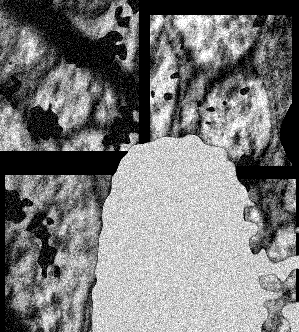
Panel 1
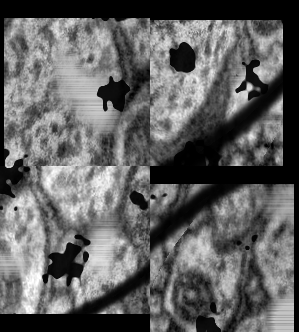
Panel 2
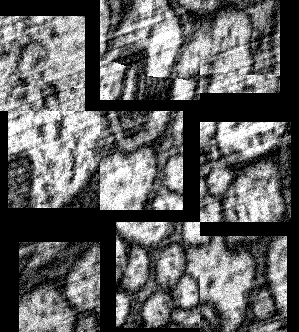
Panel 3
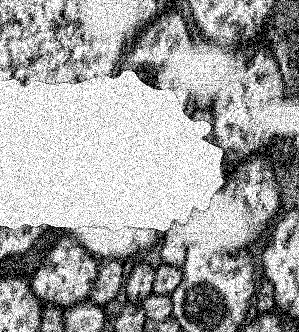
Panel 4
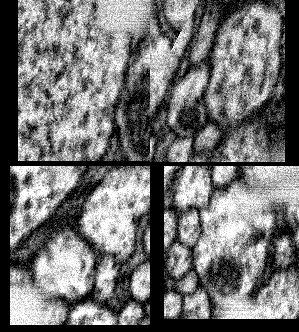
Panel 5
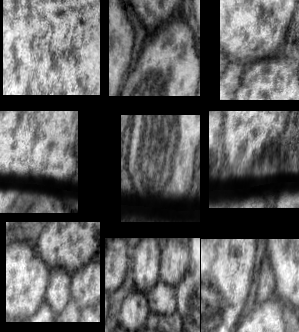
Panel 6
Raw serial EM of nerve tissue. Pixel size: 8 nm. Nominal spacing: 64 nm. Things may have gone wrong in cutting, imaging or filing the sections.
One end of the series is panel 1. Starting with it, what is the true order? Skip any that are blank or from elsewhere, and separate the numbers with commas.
1, 2, 4, 6, 3, 5

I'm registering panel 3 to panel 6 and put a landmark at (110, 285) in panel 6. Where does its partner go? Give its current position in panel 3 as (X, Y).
(134, 291)

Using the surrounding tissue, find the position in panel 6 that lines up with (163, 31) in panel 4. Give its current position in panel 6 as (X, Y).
(171, 45)

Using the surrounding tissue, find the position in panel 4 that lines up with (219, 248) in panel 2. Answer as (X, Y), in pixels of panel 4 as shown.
(230, 260)

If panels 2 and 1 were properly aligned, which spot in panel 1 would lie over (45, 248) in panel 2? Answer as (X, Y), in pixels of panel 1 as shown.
(176, 85)

